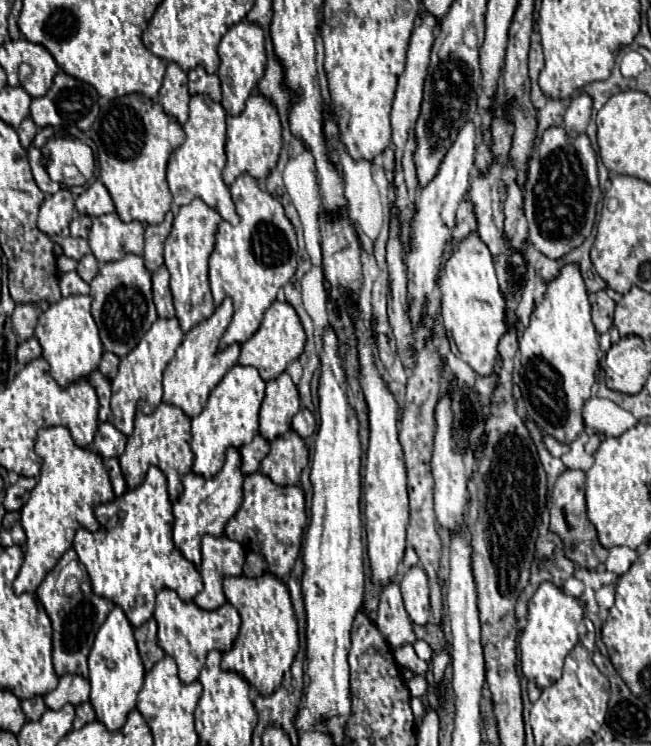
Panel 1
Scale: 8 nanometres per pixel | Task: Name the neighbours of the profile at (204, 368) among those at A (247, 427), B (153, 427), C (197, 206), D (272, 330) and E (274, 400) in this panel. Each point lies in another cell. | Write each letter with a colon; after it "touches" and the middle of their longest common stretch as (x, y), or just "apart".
A: touches (212, 389)
B: touches (178, 408)
C: touches (202, 321)
D: touches (239, 353)
E: apart

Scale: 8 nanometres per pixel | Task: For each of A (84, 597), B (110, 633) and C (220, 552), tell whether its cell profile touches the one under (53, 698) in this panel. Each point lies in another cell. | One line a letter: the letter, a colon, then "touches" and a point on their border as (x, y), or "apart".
A: touches (73, 674)
B: touches (89, 689)
C: apart

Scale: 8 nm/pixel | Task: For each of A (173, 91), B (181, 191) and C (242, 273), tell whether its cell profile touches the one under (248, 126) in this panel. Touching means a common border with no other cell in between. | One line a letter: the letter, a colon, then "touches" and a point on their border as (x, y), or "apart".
A: apart
B: touches (225, 154)
C: touches (248, 174)

